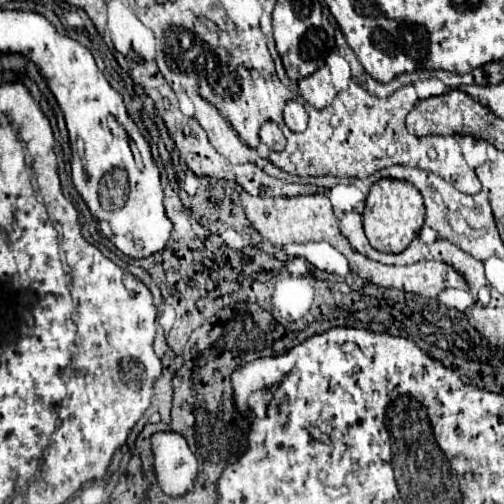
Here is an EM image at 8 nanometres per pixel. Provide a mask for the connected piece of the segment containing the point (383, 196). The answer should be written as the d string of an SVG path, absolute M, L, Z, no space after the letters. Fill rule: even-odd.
M381 178L371 186L363 210L363 230L365 236L369 238L369 244L375 250L393 252L393 254L403 252L409 246L409 242L419 234L423 220L425 220L423 198L417 192L417 188L413 188L409 182Z

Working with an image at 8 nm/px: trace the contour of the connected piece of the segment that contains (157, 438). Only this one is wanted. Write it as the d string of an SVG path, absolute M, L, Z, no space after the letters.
M155 432L151 436L151 450L159 488L169 496L189 492L195 484L199 462L185 438L177 432Z

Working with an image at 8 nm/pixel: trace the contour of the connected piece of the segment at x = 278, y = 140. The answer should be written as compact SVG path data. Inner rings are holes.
M269 120L269 122L265 122L261 126L261 142L267 144L275 152L279 152L279 150L285 148L285 136L283 136L281 128L277 126L277 122Z

